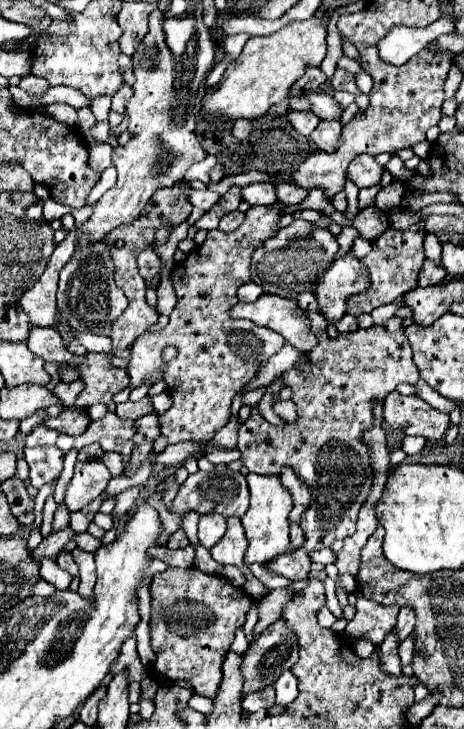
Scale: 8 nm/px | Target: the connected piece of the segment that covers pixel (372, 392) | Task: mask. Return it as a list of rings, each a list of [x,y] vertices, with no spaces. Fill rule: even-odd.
[[[308,311],[308,317],[320,343],[312,351],[302,353],[298,363],[284,373],[284,381],[292,387],[292,401],[298,409],[296,423],[282,427],[268,423],[256,411],[260,399],[258,393],[264,393],[264,389],[254,389],[248,391],[244,399],[244,403],[252,407],[252,415],[238,433],[242,465],[248,471],[258,475],[278,475],[284,467],[292,467],[310,487],[312,501],[300,523],[312,523],[312,539],[308,537],[298,551],[278,555],[264,564],[290,581],[308,577],[308,551],[330,547],[334,539],[344,539],[356,531],[360,507],[372,489],[370,453],[362,435],[374,425],[374,399],[384,403],[388,393],[400,383],[420,381],[420,371],[412,359],[412,349],[400,317],[392,317],[384,325],[372,325],[370,329],[358,329],[352,335],[338,335],[336,339],[328,337],[328,321],[324,315]]]

